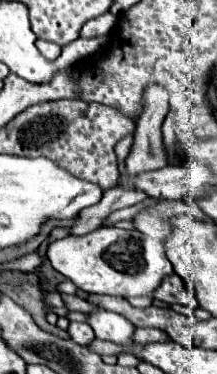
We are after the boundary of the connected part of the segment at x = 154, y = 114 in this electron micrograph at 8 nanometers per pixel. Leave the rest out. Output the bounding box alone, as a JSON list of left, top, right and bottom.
[127,86,169,174]

